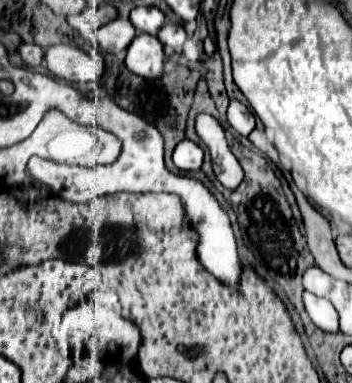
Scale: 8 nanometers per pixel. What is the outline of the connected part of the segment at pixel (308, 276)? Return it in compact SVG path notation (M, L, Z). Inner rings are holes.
M312 265L304 271L304 277L302 277L302 283L304 283L304 289L318 295L318 297L326 297L328 295L328 287L332 287L332 277L328 273L324 273L320 267Z

